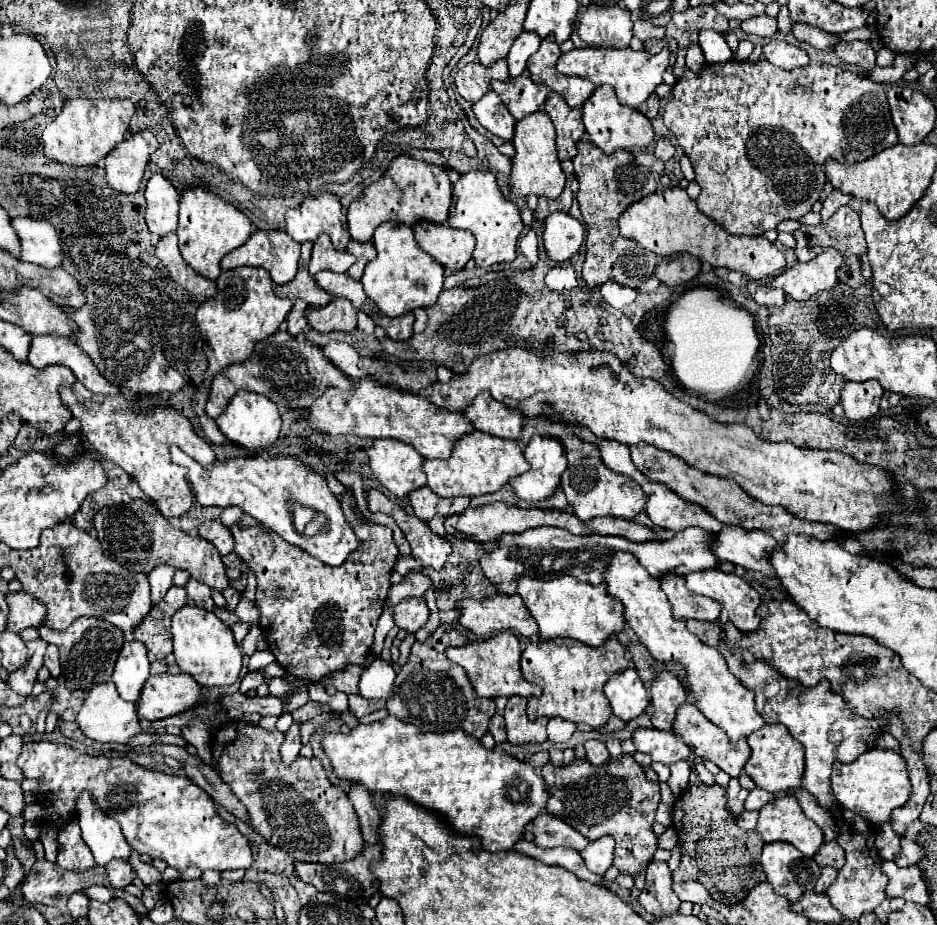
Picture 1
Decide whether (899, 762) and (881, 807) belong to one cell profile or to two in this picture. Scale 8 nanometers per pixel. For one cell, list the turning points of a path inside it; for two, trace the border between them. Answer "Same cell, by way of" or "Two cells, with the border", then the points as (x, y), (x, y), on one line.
Same cell, by way of (883, 769), (881, 801)

